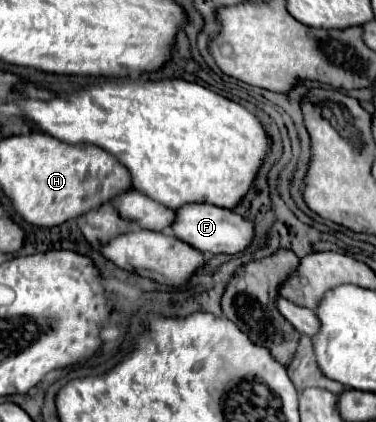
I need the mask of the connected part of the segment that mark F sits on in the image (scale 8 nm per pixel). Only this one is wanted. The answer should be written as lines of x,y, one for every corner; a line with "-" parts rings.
184,204
174,210
174,222
170,224
170,230
178,240
188,242
200,252
236,254
236,252
242,252
250,244
254,224
226,208
218,208
212,204

